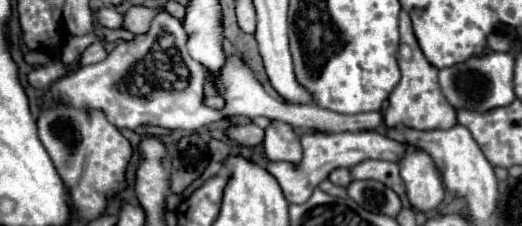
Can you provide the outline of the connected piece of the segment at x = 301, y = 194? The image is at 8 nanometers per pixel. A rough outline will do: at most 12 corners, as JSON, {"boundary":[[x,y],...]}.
{"boundary":[[377,132],[301,136],[297,168],[267,162],[289,204],[303,204],[335,168],[397,162],[401,144]]}

